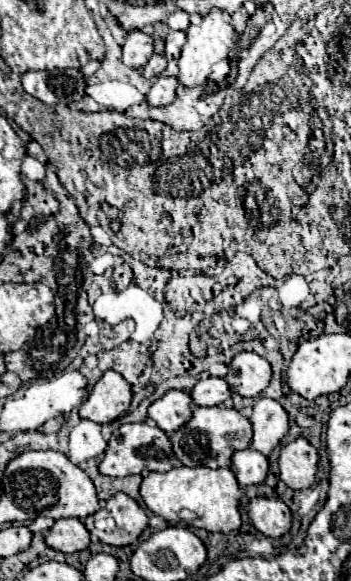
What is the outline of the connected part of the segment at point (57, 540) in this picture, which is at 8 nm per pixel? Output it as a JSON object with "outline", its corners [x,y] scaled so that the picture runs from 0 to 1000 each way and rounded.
{"outline":[[[217,890],[165,893],[137,914],[131,935],[171,952],[217,952],[256,938],[256,914],[245,914],[245,904]]]}

